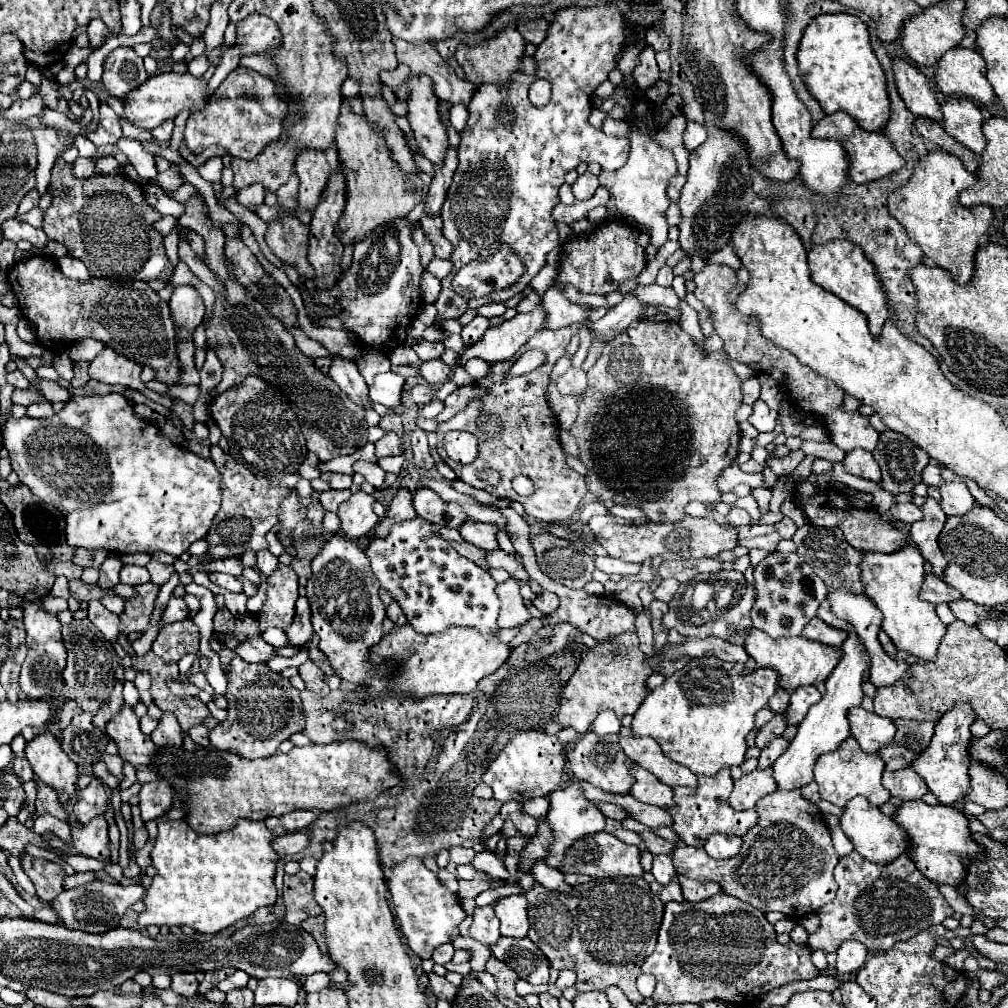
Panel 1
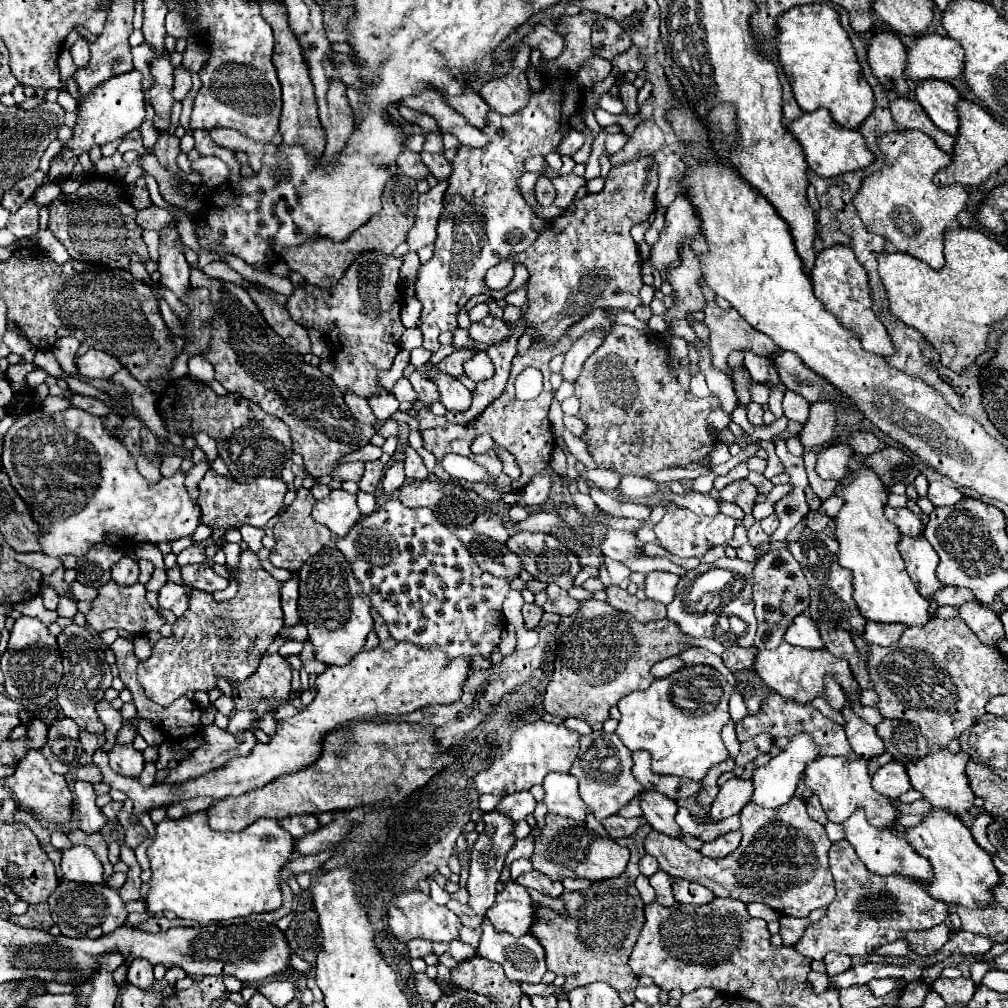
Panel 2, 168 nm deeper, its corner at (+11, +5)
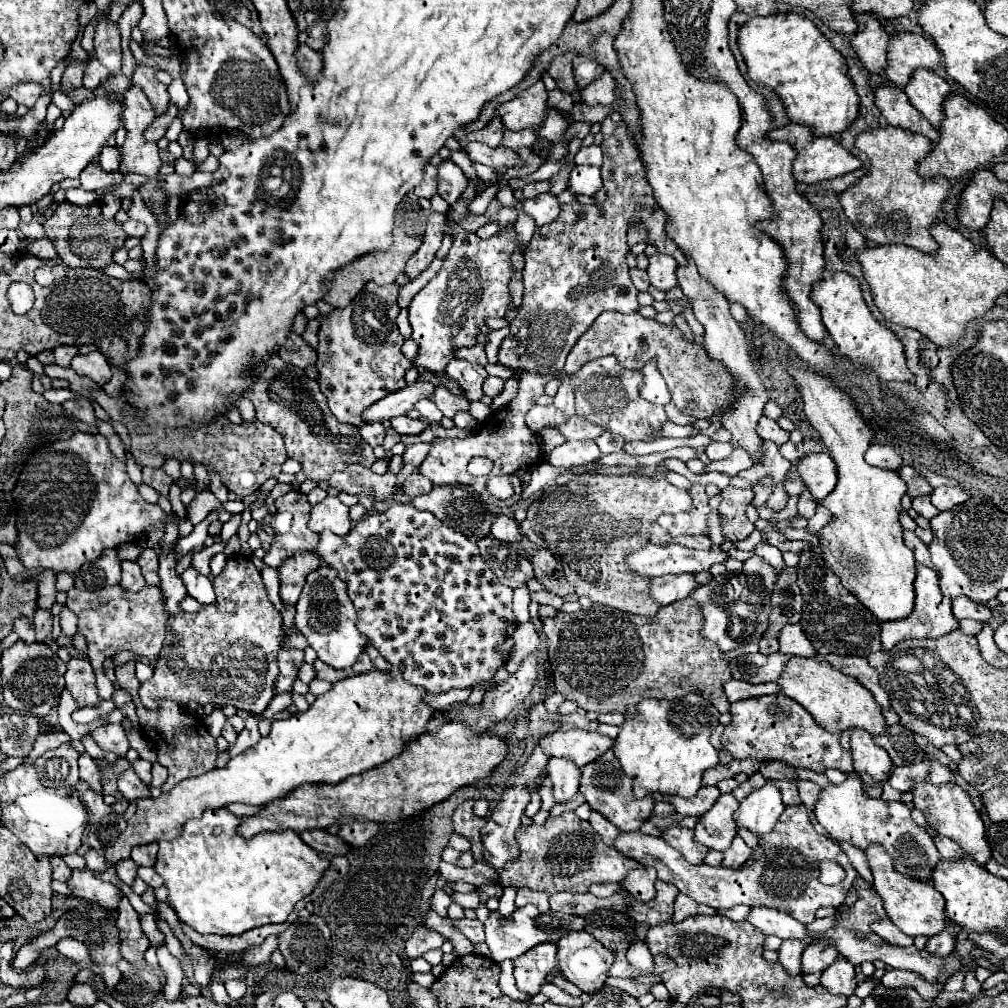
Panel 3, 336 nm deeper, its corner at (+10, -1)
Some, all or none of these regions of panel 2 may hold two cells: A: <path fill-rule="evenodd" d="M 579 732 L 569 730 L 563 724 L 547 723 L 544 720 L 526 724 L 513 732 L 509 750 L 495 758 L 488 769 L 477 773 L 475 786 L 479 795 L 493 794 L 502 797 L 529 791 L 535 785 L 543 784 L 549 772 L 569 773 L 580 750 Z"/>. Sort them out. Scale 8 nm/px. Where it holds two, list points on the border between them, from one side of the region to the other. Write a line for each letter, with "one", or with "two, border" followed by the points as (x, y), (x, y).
A: one

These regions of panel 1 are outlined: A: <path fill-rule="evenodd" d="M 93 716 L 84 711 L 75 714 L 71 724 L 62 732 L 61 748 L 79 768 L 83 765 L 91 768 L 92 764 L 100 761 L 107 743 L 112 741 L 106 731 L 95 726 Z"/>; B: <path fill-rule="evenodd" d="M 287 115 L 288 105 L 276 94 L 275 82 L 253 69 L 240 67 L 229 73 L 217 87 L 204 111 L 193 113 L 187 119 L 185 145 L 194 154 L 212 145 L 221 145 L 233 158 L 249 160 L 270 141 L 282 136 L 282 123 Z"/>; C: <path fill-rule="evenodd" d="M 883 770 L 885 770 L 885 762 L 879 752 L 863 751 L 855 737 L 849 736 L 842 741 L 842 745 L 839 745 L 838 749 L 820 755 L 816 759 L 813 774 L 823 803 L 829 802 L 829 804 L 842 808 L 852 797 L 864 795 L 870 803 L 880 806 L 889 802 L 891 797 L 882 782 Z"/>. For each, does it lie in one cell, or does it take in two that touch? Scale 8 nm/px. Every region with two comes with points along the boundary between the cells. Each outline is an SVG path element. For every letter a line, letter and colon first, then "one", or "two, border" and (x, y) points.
A: one
B: one
C: one

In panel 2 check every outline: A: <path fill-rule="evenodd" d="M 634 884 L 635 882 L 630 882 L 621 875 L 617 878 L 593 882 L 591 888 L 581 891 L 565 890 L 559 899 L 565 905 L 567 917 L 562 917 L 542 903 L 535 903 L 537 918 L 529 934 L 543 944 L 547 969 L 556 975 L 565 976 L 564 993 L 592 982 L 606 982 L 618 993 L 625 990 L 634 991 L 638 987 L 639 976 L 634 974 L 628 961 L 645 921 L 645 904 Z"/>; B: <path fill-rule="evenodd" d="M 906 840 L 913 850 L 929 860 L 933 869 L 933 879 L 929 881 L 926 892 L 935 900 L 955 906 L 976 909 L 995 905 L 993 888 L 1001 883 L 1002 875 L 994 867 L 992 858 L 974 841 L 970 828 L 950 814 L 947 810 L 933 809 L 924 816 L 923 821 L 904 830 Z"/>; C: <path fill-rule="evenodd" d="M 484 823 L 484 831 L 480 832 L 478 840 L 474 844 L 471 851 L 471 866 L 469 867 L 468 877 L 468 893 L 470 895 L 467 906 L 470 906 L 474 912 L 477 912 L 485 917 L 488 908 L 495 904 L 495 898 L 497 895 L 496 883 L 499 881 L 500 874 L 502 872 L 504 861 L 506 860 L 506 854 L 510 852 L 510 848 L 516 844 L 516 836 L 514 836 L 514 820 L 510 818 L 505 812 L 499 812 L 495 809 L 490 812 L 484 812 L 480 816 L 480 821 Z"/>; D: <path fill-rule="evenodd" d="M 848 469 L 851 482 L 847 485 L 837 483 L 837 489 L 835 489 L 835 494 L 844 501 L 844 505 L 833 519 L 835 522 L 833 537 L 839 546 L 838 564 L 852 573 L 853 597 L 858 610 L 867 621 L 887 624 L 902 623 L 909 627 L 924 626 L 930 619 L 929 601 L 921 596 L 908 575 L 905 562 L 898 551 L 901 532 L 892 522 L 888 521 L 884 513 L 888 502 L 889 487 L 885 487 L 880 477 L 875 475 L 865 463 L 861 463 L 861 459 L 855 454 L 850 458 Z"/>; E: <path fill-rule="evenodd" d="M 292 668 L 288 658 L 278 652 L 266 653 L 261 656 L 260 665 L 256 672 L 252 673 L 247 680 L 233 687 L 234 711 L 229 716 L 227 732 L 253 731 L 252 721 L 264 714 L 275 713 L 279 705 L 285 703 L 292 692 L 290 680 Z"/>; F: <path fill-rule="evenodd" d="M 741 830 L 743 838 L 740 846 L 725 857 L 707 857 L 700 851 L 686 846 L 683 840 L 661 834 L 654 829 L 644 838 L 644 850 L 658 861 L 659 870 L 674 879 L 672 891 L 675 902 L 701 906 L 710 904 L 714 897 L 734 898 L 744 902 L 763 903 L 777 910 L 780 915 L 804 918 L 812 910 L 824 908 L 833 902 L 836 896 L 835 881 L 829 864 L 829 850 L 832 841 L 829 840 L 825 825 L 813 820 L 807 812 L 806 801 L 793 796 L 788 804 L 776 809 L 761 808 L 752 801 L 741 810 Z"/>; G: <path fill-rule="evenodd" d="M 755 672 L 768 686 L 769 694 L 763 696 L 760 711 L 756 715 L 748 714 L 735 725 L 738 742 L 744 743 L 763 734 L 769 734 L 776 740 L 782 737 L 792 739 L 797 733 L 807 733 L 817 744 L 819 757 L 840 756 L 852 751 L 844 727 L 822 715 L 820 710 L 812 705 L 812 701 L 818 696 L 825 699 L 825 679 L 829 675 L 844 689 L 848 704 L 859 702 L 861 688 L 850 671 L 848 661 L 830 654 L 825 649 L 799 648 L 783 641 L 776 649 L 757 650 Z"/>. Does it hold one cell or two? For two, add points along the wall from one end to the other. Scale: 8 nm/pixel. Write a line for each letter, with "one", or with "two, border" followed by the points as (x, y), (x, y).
A: one
B: one
C: one
D: one
E: one
F: two, border (674, 879), (682, 878), (695, 881), (706, 887), (715, 896)
G: two, border (769, 691), (775, 691), (783, 697), (795, 699), (799, 703), (811, 704)

